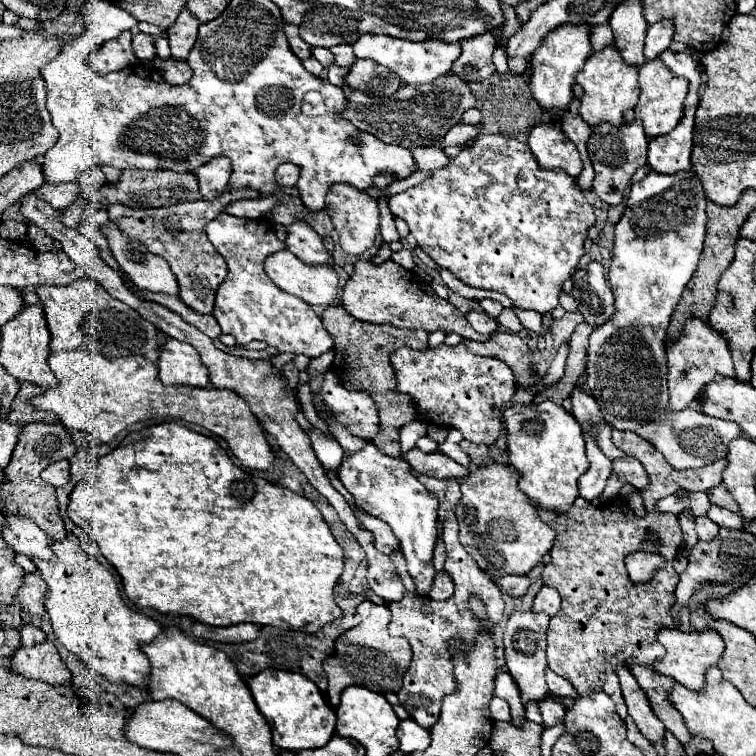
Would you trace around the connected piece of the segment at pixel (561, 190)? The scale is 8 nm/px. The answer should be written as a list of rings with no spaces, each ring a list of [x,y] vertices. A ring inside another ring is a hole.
[[[480,134],[474,138],[470,148],[462,148],[458,156],[450,158],[448,166],[442,170],[432,172],[430,178],[426,178],[424,182],[408,188],[402,194],[396,194],[390,198],[388,202],[390,210],[394,216],[402,218],[408,226],[410,226],[410,234],[416,238],[418,246],[440,266],[450,270],[458,280],[462,280],[466,286],[474,286],[474,288],[486,288],[486,290],[496,290],[506,294],[516,308],[522,310],[536,310],[540,314],[552,312],[558,306],[558,294],[562,290],[564,280],[568,280],[578,264],[578,260],[584,256],[584,240],[588,236],[588,228],[596,224],[594,218],[594,208],[588,204],[588,200],[584,198],[582,190],[576,186],[576,180],[570,174],[564,174],[564,170],[544,170],[538,166],[536,156],[532,154],[532,150],[528,150],[528,144],[516,140],[516,138],[504,138],[504,136],[496,136],[496,134]]]

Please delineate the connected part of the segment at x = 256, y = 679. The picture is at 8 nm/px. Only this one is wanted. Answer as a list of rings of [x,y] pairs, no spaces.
[[[264,670],[252,678],[248,678],[248,688],[254,696],[254,702],[262,716],[266,718],[268,726],[272,728],[272,742],[290,752],[322,748],[332,736],[336,728],[336,714],[334,708],[328,706],[318,686],[300,676],[298,672],[284,672],[284,670]]]

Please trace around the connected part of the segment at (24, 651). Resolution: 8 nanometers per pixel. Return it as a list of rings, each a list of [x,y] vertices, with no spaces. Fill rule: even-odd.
[[[44,642],[32,648],[20,646],[10,658],[10,670],[22,674],[24,678],[42,680],[54,686],[68,684],[72,680],[70,670],[60,660],[60,654],[52,642]]]

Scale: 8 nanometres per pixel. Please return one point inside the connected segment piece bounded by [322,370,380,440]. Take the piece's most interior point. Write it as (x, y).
(356, 411)

